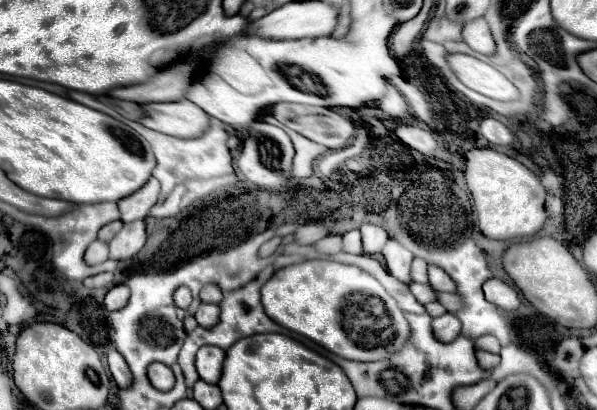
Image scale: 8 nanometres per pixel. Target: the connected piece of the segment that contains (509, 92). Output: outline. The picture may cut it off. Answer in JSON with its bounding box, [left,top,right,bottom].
[447,54,519,100]

